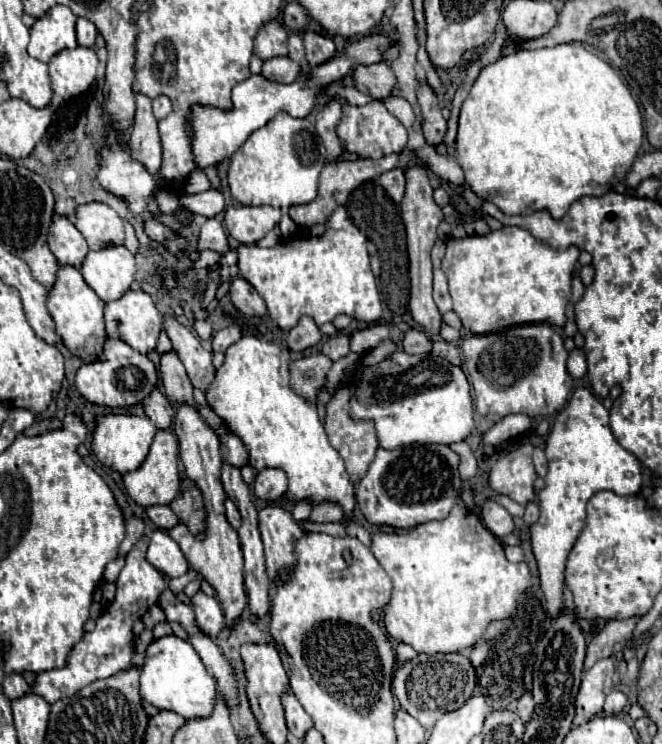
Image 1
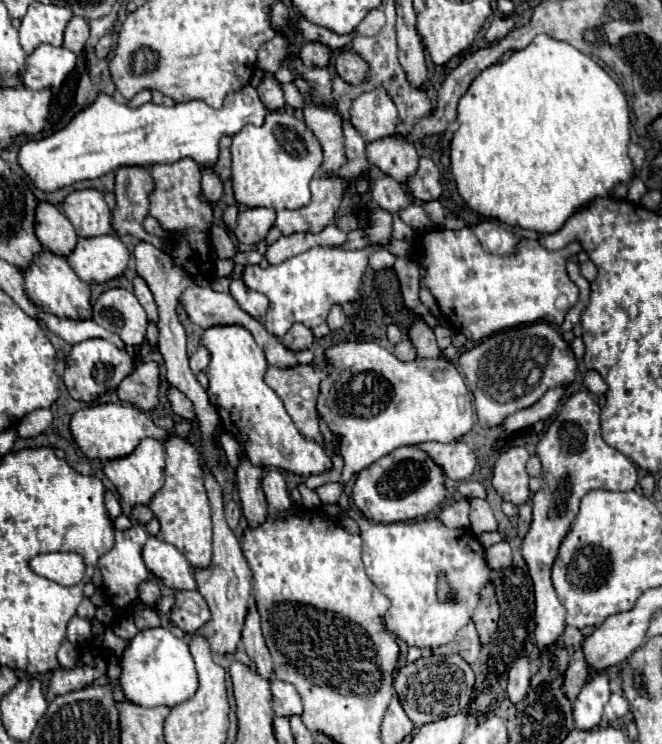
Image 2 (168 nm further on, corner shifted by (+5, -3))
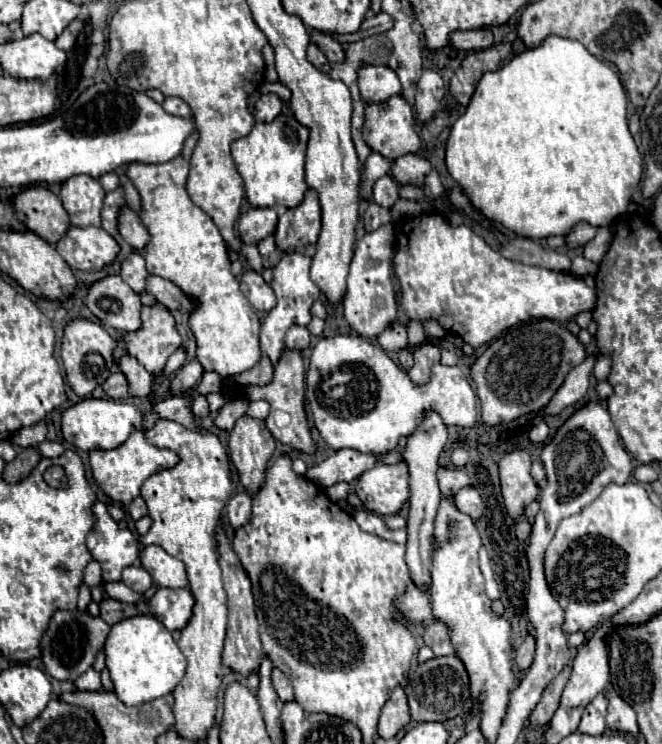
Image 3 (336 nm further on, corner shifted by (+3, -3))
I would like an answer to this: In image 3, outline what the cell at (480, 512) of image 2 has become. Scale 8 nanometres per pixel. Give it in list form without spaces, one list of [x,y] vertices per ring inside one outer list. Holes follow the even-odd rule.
[[[464,486],[454,494],[454,504],[458,506],[460,512],[468,514],[472,520],[478,520],[484,512],[484,502],[480,498],[480,494],[476,492],[476,488],[472,486]]]

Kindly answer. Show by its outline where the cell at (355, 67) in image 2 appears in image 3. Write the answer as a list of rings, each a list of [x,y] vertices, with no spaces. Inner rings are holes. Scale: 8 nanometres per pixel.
[[[312,30],[312,32],[310,32],[310,42],[314,42],[314,44],[328,56],[328,60],[330,60],[332,64],[344,60],[344,50],[342,50],[342,46],[340,46],[330,34]]]

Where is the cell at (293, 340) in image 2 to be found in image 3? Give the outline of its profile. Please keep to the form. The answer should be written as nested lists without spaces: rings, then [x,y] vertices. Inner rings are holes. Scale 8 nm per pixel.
[[[292,326],[286,332],[286,340],[284,340],[288,350],[306,350],[310,346],[310,332],[306,326]]]

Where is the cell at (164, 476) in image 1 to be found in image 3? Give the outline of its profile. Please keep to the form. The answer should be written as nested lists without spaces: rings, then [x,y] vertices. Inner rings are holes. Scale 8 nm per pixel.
[[[132,432],[128,440],[114,448],[114,450],[90,450],[90,468],[92,468],[92,478],[100,486],[100,490],[110,496],[114,502],[120,502],[128,506],[136,496],[140,496],[140,486],[142,482],[162,470],[162,468],[172,468],[178,462],[178,456],[170,450],[160,450],[152,444],[146,442],[142,432]]]

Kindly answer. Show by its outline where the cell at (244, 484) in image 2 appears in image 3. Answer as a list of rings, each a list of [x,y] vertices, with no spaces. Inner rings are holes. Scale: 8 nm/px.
[[[242,416],[230,430],[230,460],[236,466],[244,488],[254,496],[264,484],[264,472],[274,452],[274,436],[264,420]]]

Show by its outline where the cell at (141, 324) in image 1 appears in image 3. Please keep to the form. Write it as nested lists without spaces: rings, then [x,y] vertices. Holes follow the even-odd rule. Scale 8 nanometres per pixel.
[[[106,276],[96,280],[88,288],[86,306],[104,326],[112,326],[122,332],[140,328],[142,302],[120,276]]]

